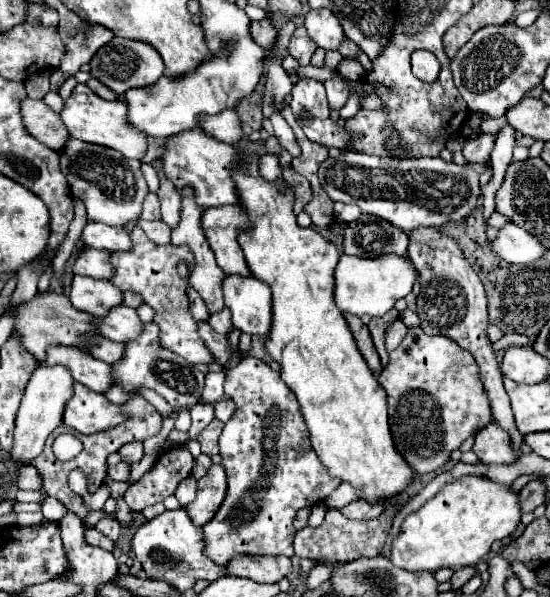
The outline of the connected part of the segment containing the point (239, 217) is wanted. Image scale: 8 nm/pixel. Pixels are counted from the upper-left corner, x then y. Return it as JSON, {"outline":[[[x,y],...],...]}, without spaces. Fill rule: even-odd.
{"outline":[[[238,204],[206,208],[202,214],[204,236],[216,256],[218,266],[226,274],[242,274],[242,276],[250,274],[242,248],[236,240],[238,230],[246,226],[250,226],[250,222]]]}

